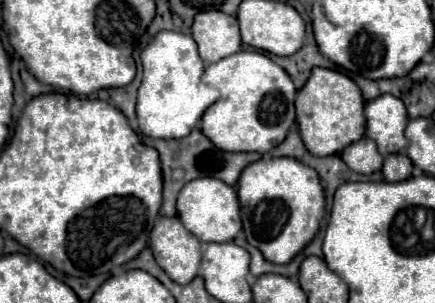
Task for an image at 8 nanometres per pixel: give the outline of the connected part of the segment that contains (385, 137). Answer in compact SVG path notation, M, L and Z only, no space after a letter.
M384 95L378 97L376 101L368 101L364 115L366 115L366 135L372 141L376 141L384 157L400 153L408 147L408 139L404 135L408 113L398 97Z

